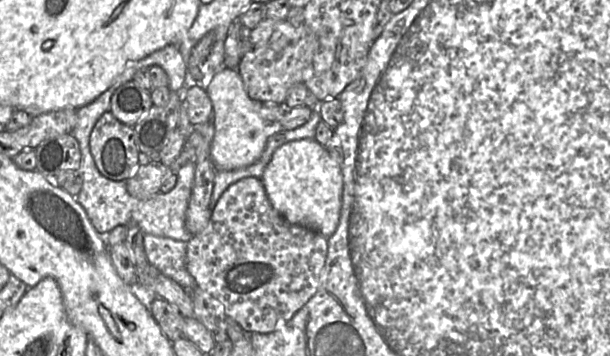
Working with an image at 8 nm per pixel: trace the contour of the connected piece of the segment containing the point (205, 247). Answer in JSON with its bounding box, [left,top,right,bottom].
[186,177,328,334]

